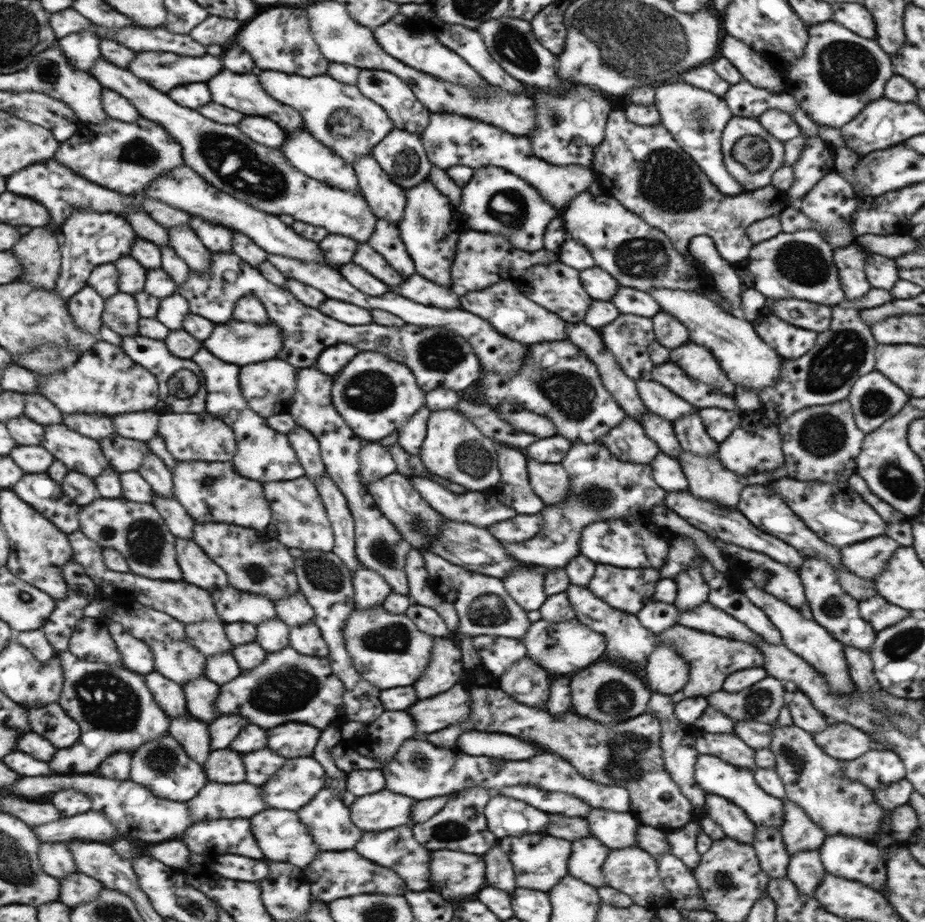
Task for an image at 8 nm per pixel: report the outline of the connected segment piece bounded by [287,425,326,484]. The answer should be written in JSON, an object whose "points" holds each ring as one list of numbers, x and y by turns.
{"points":[[296,425,288,432,287,437,296,452,298,461,304,467,305,476,315,484,315,480,326,473,318,440,300,425]]}

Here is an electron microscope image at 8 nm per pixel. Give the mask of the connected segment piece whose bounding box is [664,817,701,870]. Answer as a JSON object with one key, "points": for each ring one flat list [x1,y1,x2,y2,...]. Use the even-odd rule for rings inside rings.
{"points":[[698,817,688,821,683,827,664,831,671,853,690,870,694,870,701,859,701,854,697,851,697,834,700,828]]}

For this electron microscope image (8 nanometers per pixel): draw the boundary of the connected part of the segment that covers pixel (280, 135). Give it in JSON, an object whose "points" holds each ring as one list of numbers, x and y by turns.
{"points":[[245,115,242,122,239,122,238,125,252,140,258,141,268,148,282,150,287,137,286,131,268,117]]}

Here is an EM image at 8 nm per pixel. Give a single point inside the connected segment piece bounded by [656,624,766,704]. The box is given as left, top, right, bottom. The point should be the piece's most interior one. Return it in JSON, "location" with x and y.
{"location":[711,658]}

